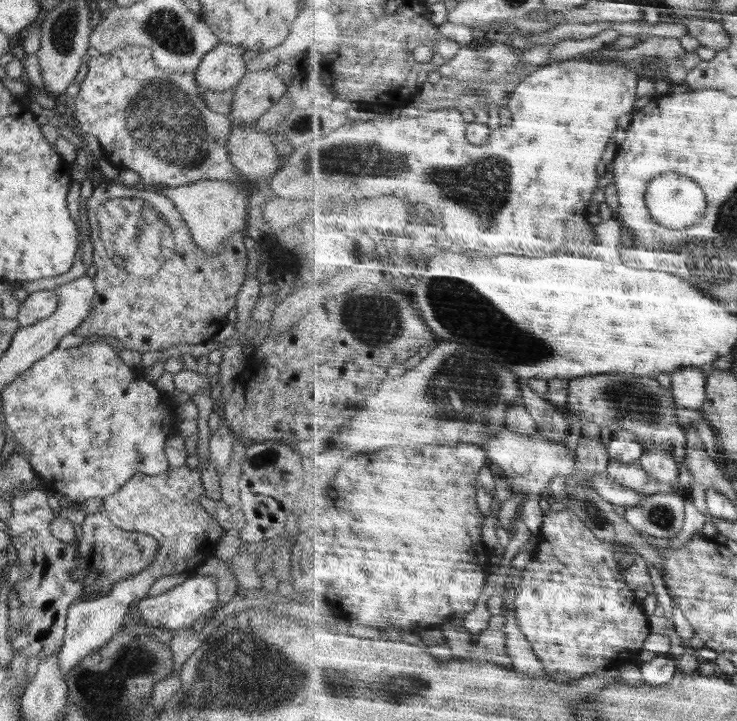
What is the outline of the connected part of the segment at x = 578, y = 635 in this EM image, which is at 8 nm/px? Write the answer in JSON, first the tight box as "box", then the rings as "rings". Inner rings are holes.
{"box":[517,508,652,682],"rings":[[[567,508],[562,511],[547,510],[544,514],[544,522],[542,522],[542,532],[539,536],[538,547],[536,553],[532,558],[532,561],[527,565],[526,569],[522,571],[524,579],[522,579],[522,588],[517,596],[517,615],[518,623],[520,623],[520,629],[524,631],[524,634],[530,639],[536,654],[542,658],[544,666],[548,668],[550,676],[554,680],[560,680],[560,682],[572,682],[572,680],[578,680],[578,678],[584,678],[584,676],[590,676],[590,674],[596,674],[598,670],[604,670],[604,668],[620,668],[624,666],[626,662],[630,663],[632,656],[637,656],[644,650],[644,645],[648,637],[652,634],[650,630],[650,622],[648,621],[648,615],[643,608],[643,602],[636,597],[635,590],[630,588],[624,578],[624,571],[618,560],[623,557],[623,553],[633,554],[631,548],[625,548],[625,543],[606,542],[602,540],[600,536],[596,536],[592,529],[578,514],[574,508]]]}

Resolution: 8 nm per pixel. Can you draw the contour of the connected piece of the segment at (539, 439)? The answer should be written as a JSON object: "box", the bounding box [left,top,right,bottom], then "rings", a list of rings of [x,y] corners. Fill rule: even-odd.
{"box":[484,428,578,495],"rings":[[[508,428],[502,429],[496,437],[492,437],[484,443],[484,450],[488,450],[488,456],[492,463],[497,464],[503,471],[509,482],[516,490],[526,495],[535,495],[544,488],[550,489],[550,484],[556,476],[572,476],[578,468],[577,449],[571,450],[566,444],[550,441],[544,435],[522,434]]]}

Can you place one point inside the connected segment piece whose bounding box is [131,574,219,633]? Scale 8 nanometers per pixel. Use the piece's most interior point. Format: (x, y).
(195, 597)

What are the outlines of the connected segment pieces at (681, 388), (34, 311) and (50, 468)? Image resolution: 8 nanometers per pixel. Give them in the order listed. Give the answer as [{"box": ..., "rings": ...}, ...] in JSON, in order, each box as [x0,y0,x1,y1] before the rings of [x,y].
[{"box":[672,366,707,410],"rings":[[[690,366],[674,373],[672,392],[679,407],[701,410],[707,400],[707,376],[702,367]]]},{"box":[15,290,58,328],"rings":[[[40,290],[29,294],[20,302],[18,316],[15,318],[19,322],[20,328],[32,326],[39,320],[48,318],[58,307],[58,294],[56,290]]]},{"box":[1,341,179,503],"rings":[[[91,341],[77,349],[54,349],[44,358],[31,364],[18,377],[14,377],[14,381],[6,385],[4,390],[2,390],[1,400],[6,424],[14,432],[16,444],[20,443],[21,445],[21,450],[18,453],[28,459],[28,463],[32,465],[32,469],[36,471],[36,475],[46,484],[50,492],[61,492],[63,495],[69,496],[70,500],[74,502],[86,503],[93,498],[102,499],[106,498],[106,496],[112,496],[134,474],[141,473],[149,476],[159,476],[168,473],[168,470],[170,470],[168,458],[164,451],[164,444],[166,444],[166,440],[170,436],[178,432],[179,425],[176,421],[178,404],[175,403],[171,395],[159,391],[153,383],[146,381],[138,374],[137,369],[128,367],[120,359],[118,353],[113,350],[112,346],[109,346],[104,341]]]}]

